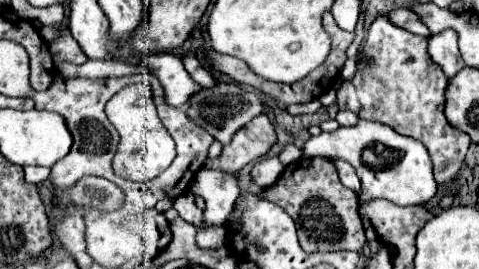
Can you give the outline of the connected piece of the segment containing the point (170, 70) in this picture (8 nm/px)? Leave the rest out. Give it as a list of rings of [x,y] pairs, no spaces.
[[[156,53],[154,57],[150,57],[150,65],[154,67],[154,75],[160,79],[166,91],[168,105],[184,105],[196,91],[204,89],[196,81],[192,81],[180,57],[174,57],[170,53]]]

